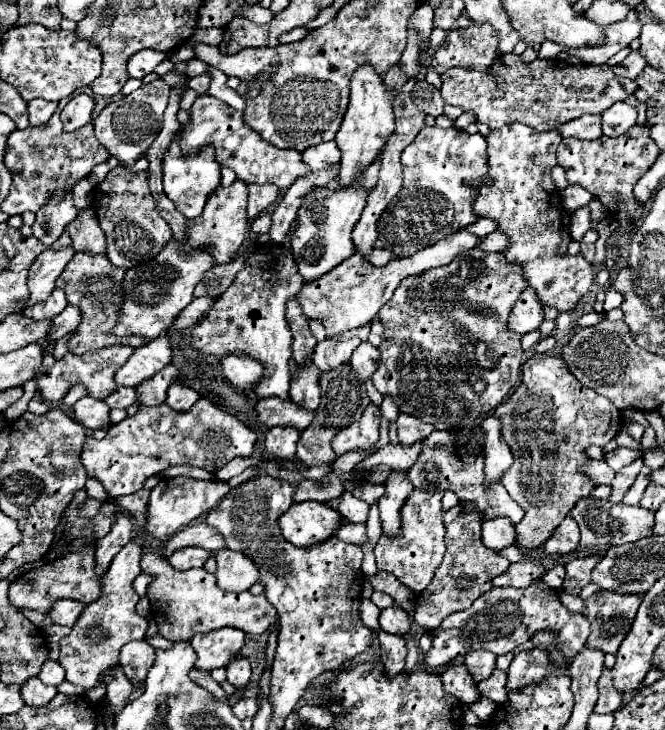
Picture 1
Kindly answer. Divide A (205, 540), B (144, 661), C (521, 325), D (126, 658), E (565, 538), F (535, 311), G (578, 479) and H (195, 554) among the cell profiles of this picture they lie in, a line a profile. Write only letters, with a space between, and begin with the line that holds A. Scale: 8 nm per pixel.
A
B D
C F
E
G
H

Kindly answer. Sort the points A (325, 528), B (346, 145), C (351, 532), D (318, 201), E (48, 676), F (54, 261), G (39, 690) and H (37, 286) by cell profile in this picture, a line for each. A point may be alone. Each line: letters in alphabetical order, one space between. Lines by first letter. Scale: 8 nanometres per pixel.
A
B
C
D
E
F H
G

